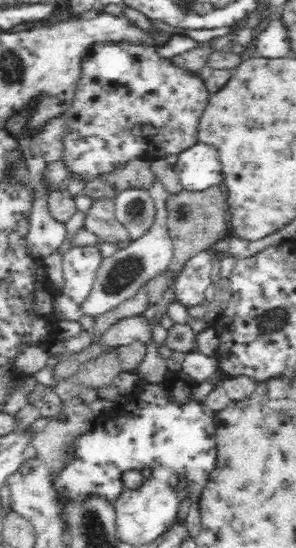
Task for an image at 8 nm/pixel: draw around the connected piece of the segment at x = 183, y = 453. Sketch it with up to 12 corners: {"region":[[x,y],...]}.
{"region":[[139,383],[53,480],[114,500],[128,469],[188,480],[216,464],[215,411]]}

